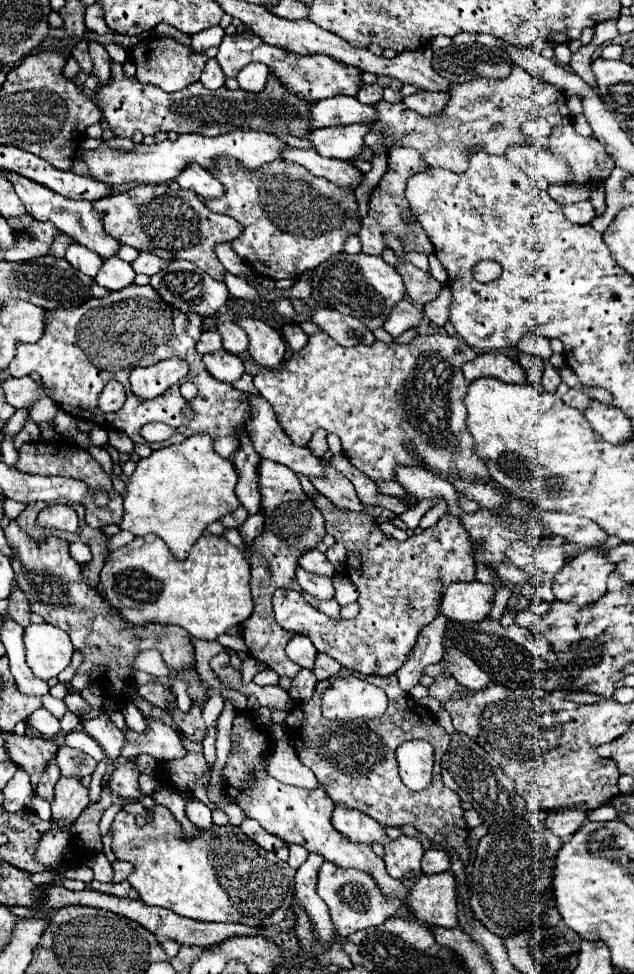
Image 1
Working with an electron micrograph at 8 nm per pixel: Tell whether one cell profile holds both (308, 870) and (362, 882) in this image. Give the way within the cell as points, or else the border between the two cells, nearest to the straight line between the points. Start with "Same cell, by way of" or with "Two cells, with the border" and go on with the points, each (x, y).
Two cells, with the border (325, 860), (319, 870), (317, 892), (322, 901), (328, 906), (332, 923), (336, 926), (338, 932), (338, 937)

